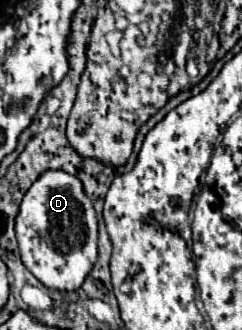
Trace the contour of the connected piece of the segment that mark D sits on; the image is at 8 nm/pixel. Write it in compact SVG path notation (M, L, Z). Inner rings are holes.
M44 172L26 192L20 214L16 216L16 238L24 266L50 290L74 292L78 290L98 260L98 224L90 198L82 190L82 182L66 172Z

